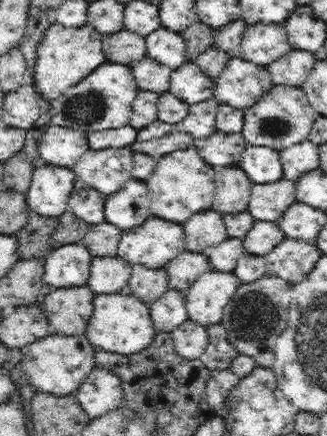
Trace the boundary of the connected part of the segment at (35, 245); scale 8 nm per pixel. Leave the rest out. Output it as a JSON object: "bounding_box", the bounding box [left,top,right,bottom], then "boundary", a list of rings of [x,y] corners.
{"bounding_box":[16,211,57,258],"boundary":[[[29,211],[28,222],[16,233],[21,258],[40,258],[48,254],[48,238],[57,226],[57,217],[42,216],[35,211]]]}

